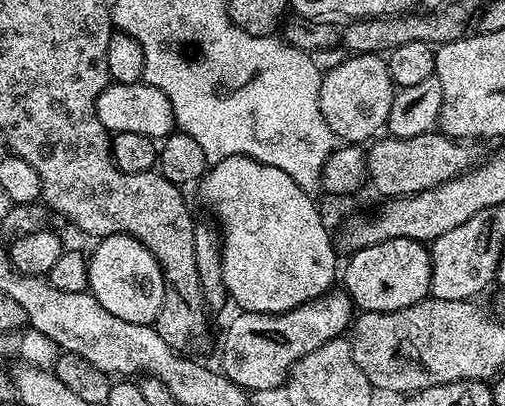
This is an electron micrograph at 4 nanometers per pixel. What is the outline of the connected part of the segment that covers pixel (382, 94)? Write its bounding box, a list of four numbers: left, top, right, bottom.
[321,54,397,144]

